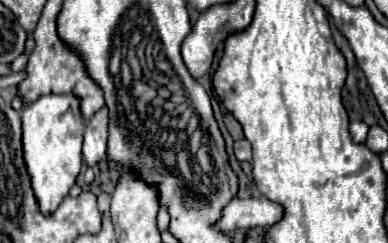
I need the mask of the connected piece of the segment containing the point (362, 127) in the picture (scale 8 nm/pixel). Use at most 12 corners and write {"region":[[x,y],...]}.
{"region":[[352,122],[350,134],[354,142],[364,142],[368,136],[366,122]]}

